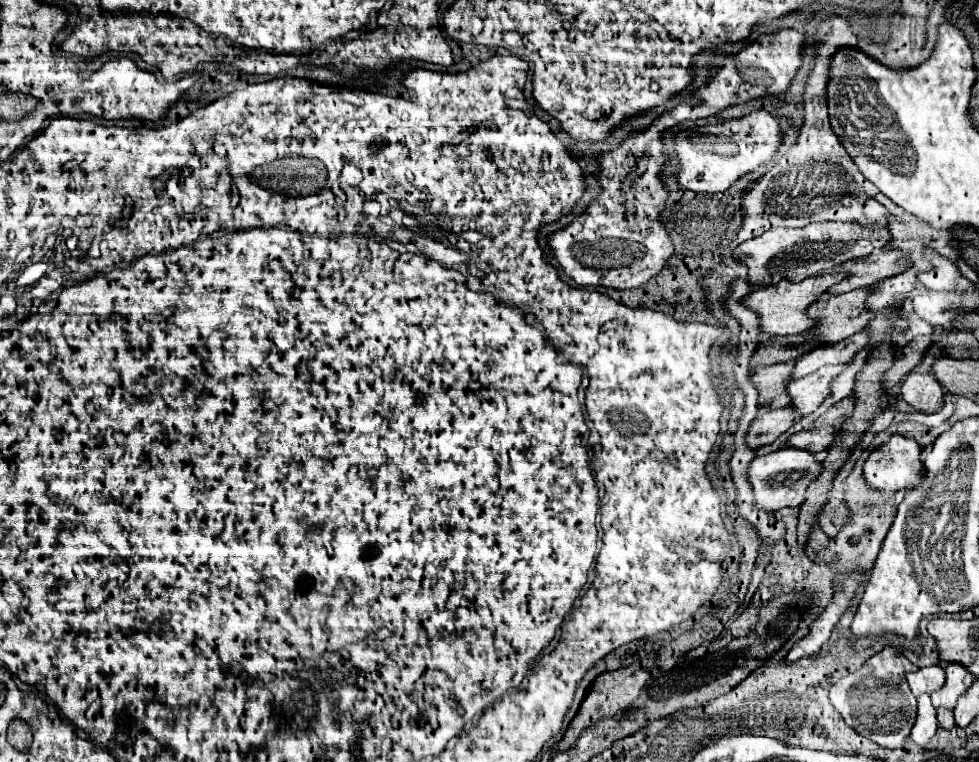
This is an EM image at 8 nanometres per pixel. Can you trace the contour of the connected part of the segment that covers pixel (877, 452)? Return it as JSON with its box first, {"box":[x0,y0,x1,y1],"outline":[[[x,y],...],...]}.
{"box":[863,434,925,500],"outline":[[[893,434],[889,442],[877,446],[875,450],[869,450],[869,458],[863,464],[863,478],[873,488],[873,492],[879,492],[885,500],[891,498],[891,494],[913,490],[917,488],[925,478],[925,464],[919,460],[921,446],[917,440],[907,438],[903,434]]]}

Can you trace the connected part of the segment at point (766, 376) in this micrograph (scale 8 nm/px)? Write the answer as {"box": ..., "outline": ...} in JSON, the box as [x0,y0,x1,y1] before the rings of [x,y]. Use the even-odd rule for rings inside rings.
{"box":[751,364,791,410],"outline":[[[775,364],[775,366],[761,366],[757,372],[751,374],[751,382],[759,392],[759,404],[767,410],[779,410],[789,406],[787,398],[787,378],[791,374],[789,364]]]}

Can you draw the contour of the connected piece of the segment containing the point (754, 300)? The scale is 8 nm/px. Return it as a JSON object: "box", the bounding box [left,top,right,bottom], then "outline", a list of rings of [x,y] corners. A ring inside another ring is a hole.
{"box":[743,272,847,336],"outline":[[[835,272],[835,274],[821,274],[821,276],[809,276],[803,282],[789,282],[789,280],[781,280],[775,286],[765,286],[765,288],[755,288],[753,292],[749,292],[743,298],[745,308],[749,308],[751,312],[755,312],[759,316],[759,328],[769,334],[769,336],[793,336],[793,334],[801,334],[807,332],[809,328],[815,326],[815,320],[805,316],[805,310],[809,304],[817,302],[831,284],[837,284],[845,278],[847,274],[843,272]]]}

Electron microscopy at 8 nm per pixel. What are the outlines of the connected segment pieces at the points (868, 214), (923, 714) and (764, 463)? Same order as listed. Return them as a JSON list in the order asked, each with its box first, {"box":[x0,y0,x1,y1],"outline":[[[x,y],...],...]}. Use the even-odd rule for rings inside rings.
[{"box":[863,198,891,226],"outline":[[[867,198],[865,200],[865,208],[863,208],[863,214],[865,214],[865,218],[867,218],[867,224],[871,226],[871,224],[875,224],[875,222],[879,222],[879,220],[889,220],[891,218],[891,214],[889,214],[889,210],[881,204],[881,202],[877,202],[875,198]]]},{"box":[911,694,939,746],"outline":[[[923,694],[917,698],[919,710],[917,710],[917,720],[911,730],[911,740],[919,746],[927,746],[929,740],[935,736],[939,722],[937,722],[937,710],[931,704],[929,694]]]},{"box":[747,448,821,510],"outline":[[[781,448],[777,452],[753,458],[747,468],[749,484],[753,488],[753,498],[755,498],[753,506],[757,510],[779,510],[779,508],[801,504],[805,500],[807,486],[813,480],[817,480],[819,472],[821,472],[821,464],[815,460],[815,456],[795,448]]]}]

